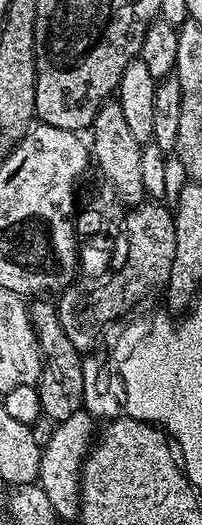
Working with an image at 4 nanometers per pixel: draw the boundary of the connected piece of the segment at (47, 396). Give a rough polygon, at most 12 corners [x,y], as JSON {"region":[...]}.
{"region":[[33,300],[30,322],[43,357],[37,381],[43,416],[81,410],[82,355],[57,306]]}

